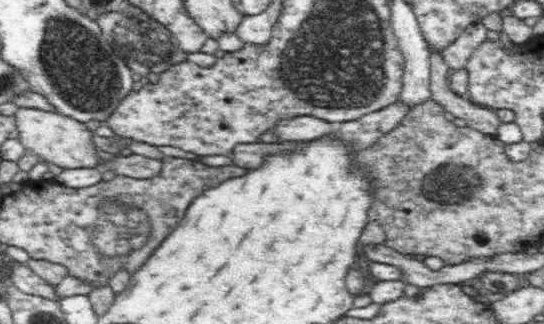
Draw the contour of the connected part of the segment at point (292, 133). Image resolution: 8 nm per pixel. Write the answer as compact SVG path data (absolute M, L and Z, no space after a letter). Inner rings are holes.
M302 114L290 120L280 121L274 128L281 140L314 140L336 130L335 124L319 119L314 115Z

